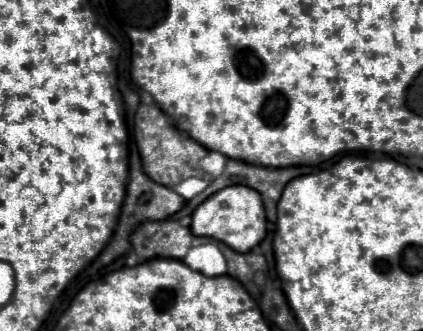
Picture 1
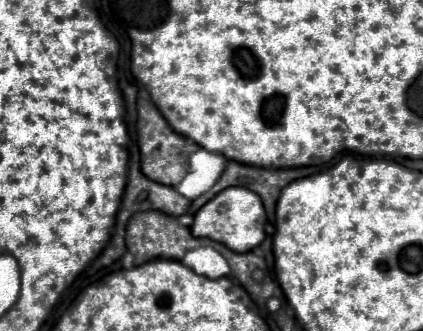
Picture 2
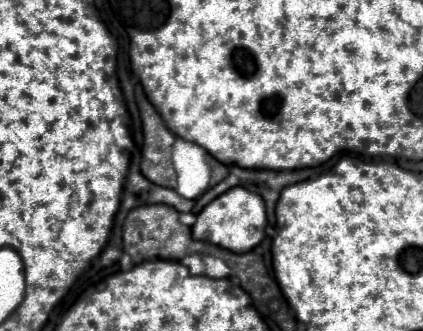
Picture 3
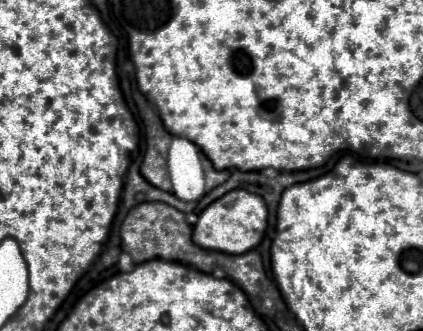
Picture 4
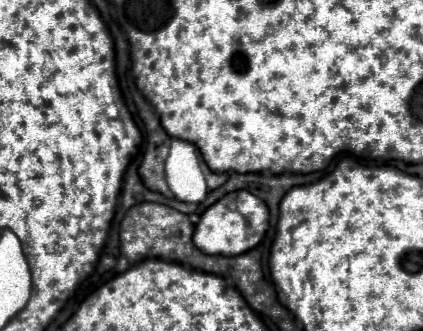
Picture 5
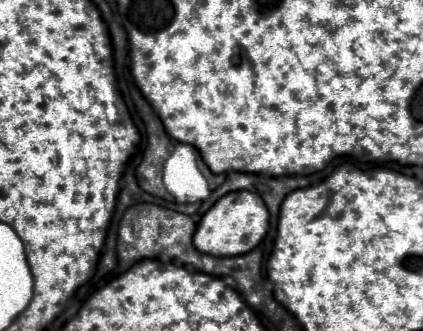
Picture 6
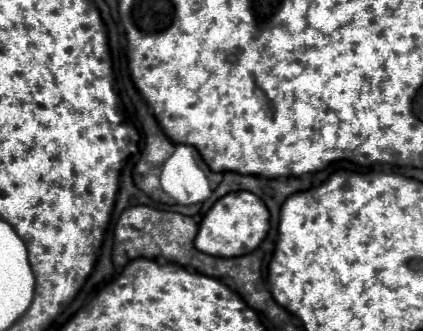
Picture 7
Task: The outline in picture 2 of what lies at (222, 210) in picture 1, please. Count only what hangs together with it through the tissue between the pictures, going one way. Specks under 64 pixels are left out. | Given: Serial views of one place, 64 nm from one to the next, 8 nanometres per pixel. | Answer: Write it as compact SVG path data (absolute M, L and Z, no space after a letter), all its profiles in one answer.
M232 186L216 194L196 212L192 234L196 238L210 238L222 242L234 252L248 252L264 240L264 224L266 224L266 212L260 196L244 186Z

